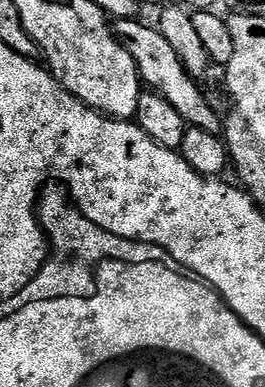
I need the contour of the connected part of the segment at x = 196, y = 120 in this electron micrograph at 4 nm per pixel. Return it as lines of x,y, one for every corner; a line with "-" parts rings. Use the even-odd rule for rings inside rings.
137,18
113,20
111,27
114,38
121,43
123,50
127,50
127,54
131,54
131,58
135,58
135,66
142,81
167,102
171,102
171,106
175,106
175,110
184,118
188,127
220,133
222,131
221,120
217,117
216,110
205,101
205,96
201,93
200,86
197,85
200,83
189,75
183,62
179,62
179,54
175,54
175,50
171,50
171,45
168,44
167,38
163,38
160,30
153,26
148,28
139,21
140,19

